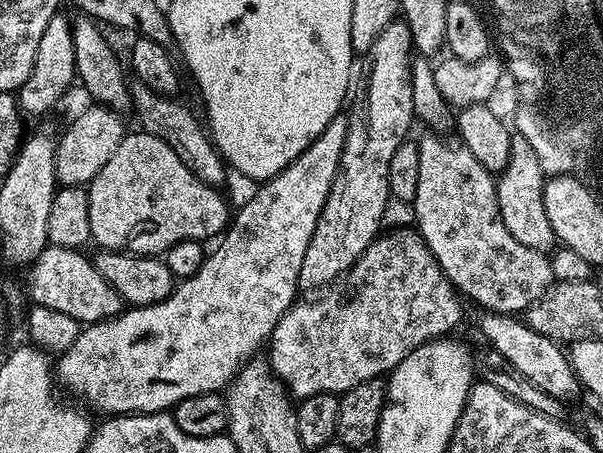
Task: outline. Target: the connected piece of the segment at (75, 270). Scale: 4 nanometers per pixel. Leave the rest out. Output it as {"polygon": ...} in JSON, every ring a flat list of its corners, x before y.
{"polygon":[[48,247,37,259,31,261,27,272,25,292,32,305,49,310,61,310,80,325,96,324,102,320,114,320,125,310,125,301,101,274,97,274,95,261,90,255,73,248]]}

